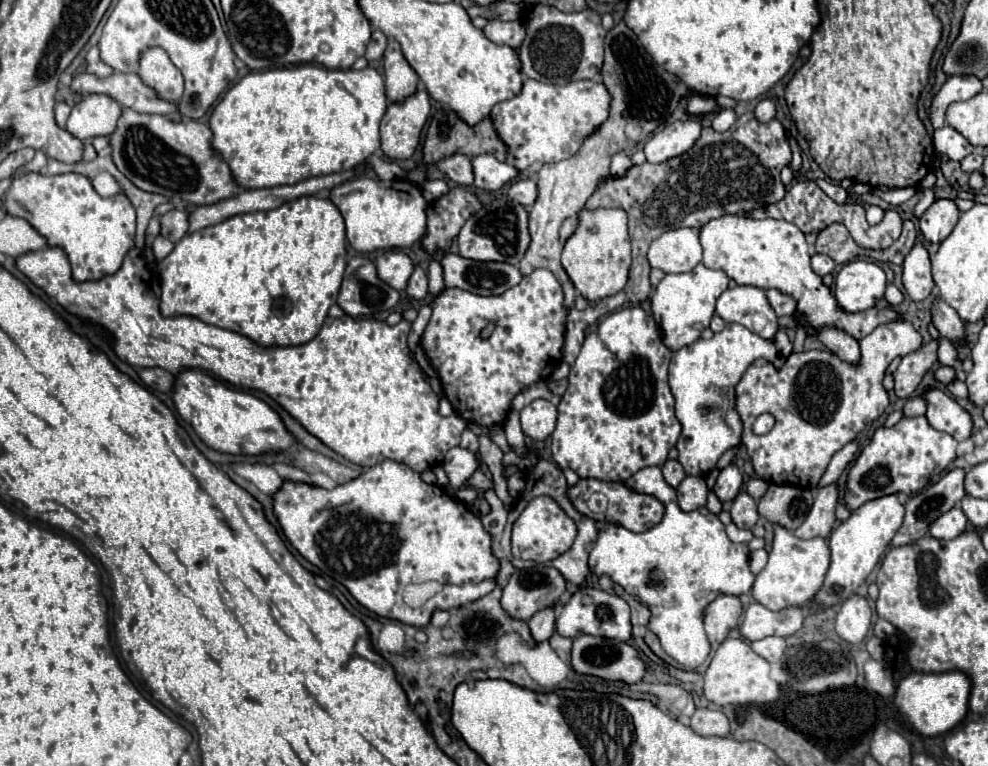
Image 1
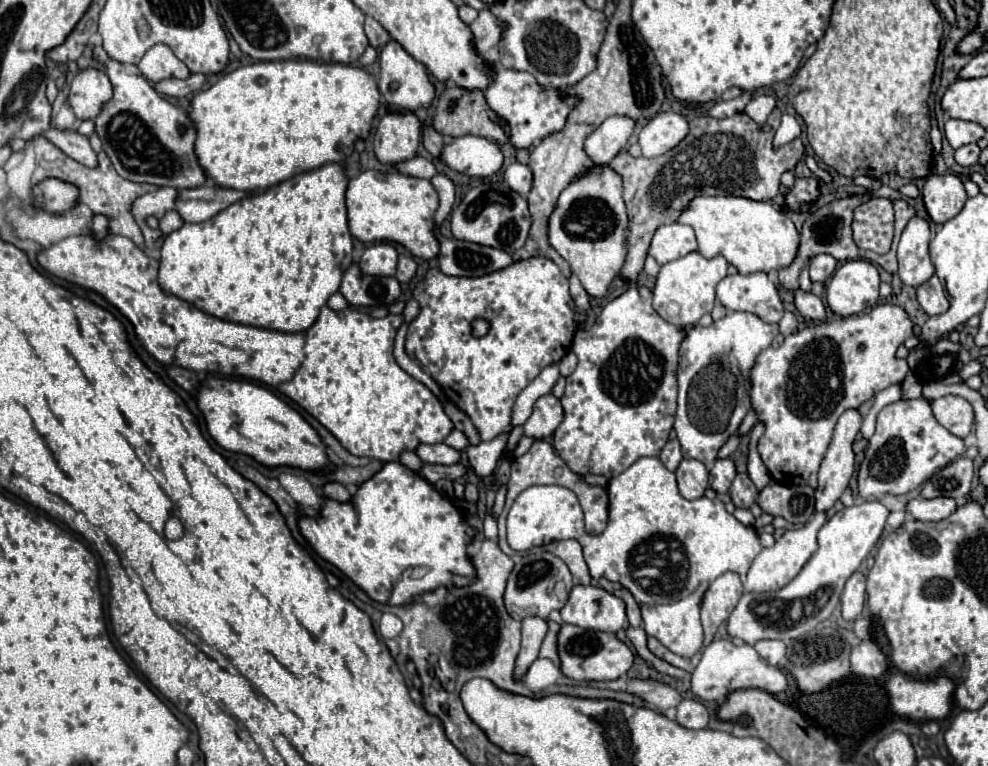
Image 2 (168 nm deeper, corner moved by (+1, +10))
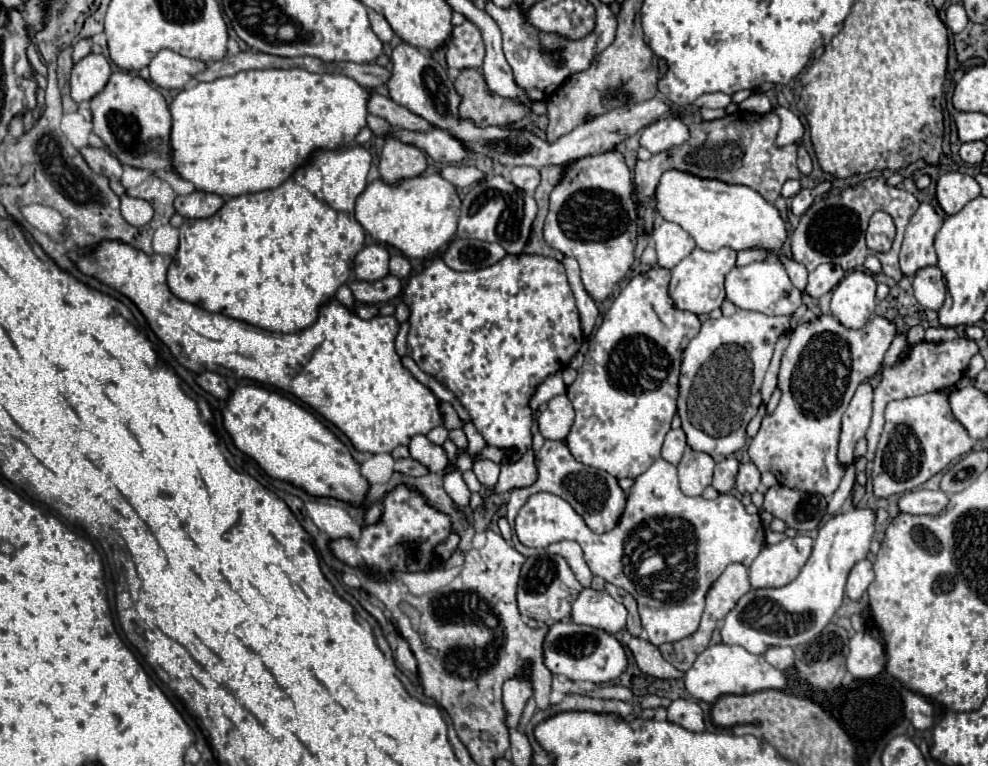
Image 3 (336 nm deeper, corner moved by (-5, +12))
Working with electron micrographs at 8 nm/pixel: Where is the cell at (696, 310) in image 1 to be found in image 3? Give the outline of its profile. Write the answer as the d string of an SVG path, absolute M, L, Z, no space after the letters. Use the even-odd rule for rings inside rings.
M696 248L680 264L672 268L672 278L668 286L668 296L678 310L688 310L696 316L710 314L724 302L724 276L734 268L736 252L732 248L720 248L718 252L706 252Z

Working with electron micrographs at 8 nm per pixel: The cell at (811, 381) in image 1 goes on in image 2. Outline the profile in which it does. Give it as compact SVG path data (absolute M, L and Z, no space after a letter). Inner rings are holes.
M882 304L882 306L874 306L870 312L866 314L858 314L858 316L850 316L850 318L834 318L830 322L822 322L822 324L816 324L816 326L808 326L796 334L790 334L786 336L784 344L780 348L766 348L758 358L756 358L756 364L752 368L752 392L750 392L750 398L752 398L752 408L758 412L758 420L762 420L766 424L766 430L762 434L762 438L758 440L758 454L764 462L764 466L768 468L772 480L784 484L784 486L812 486L816 488L816 476L818 476L818 468L820 468L820 462L826 454L826 448L832 440L832 430L834 430L834 424L838 420L838 416L848 410L848 408L858 408L862 402L866 402L868 398L874 396L874 392L880 392L884 388L888 388L890 384L900 384L904 380L904 376L908 374L910 366L906 360L898 360L896 358L896 350L898 346L908 338L912 336L912 322L908 318L908 314L898 308L898 306L892 306L892 304Z

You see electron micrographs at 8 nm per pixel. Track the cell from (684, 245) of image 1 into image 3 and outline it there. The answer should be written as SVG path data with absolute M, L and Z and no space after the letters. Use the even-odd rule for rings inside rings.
M662 220L654 228L652 240L658 254L658 266L662 268L674 268L680 260L684 260L696 248L694 238L686 230L666 220Z

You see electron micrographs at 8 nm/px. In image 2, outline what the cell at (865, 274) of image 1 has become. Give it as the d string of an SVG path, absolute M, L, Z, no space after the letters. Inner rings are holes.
M866 260L844 262L832 276L826 302L838 316L854 316L872 308L878 302L880 276L878 270Z

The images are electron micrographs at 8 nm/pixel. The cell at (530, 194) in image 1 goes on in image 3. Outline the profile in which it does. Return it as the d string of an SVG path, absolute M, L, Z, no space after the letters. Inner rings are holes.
M514 166L510 170L510 180L516 188L522 188L524 192L534 192L540 184L540 172L532 166Z

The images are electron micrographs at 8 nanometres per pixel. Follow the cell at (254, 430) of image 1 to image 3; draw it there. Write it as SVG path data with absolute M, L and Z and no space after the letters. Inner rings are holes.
M240 384L232 388L226 400L222 422L236 448L254 458L268 476L300 486L312 496L332 496L352 504L364 500L368 480L360 474L350 450L314 414L282 394L254 384Z

